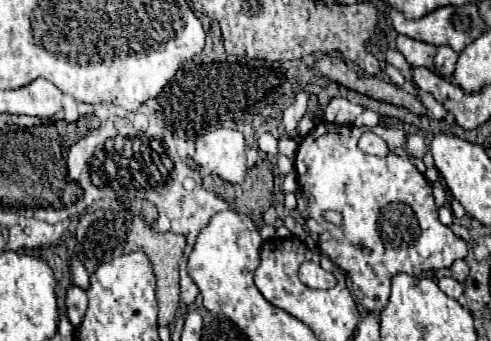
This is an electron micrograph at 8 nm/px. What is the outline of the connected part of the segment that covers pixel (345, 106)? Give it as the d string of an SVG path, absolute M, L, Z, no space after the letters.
M335 97L335 99L331 99L331 103L325 109L325 119L329 123L335 123L335 125L353 125L353 121L361 113L363 113L363 107L351 103L347 99Z

